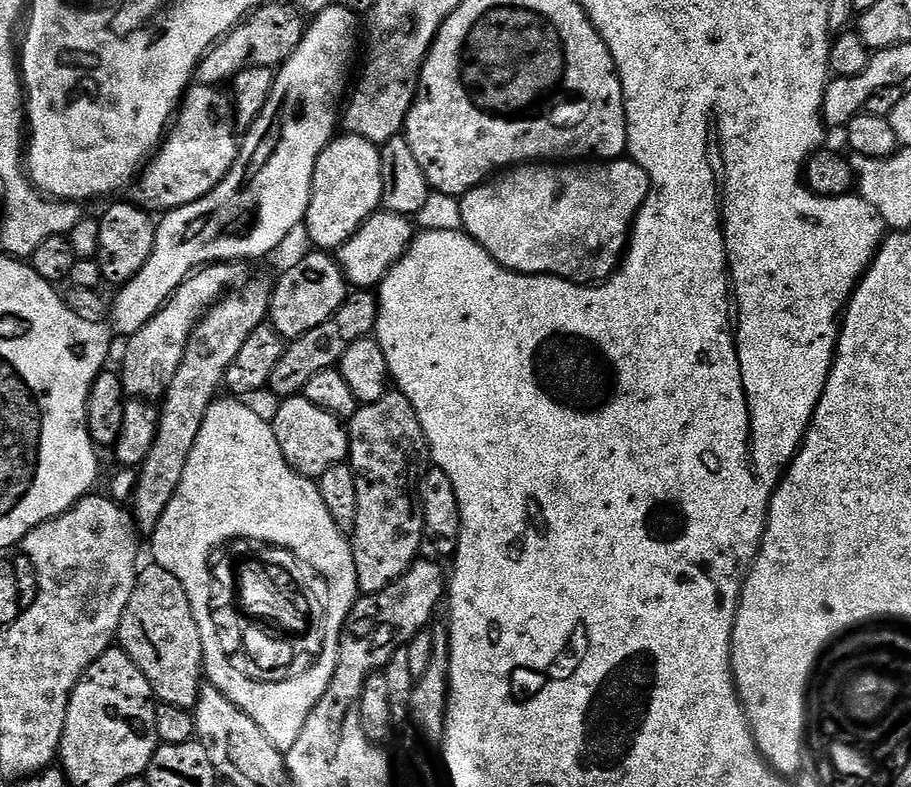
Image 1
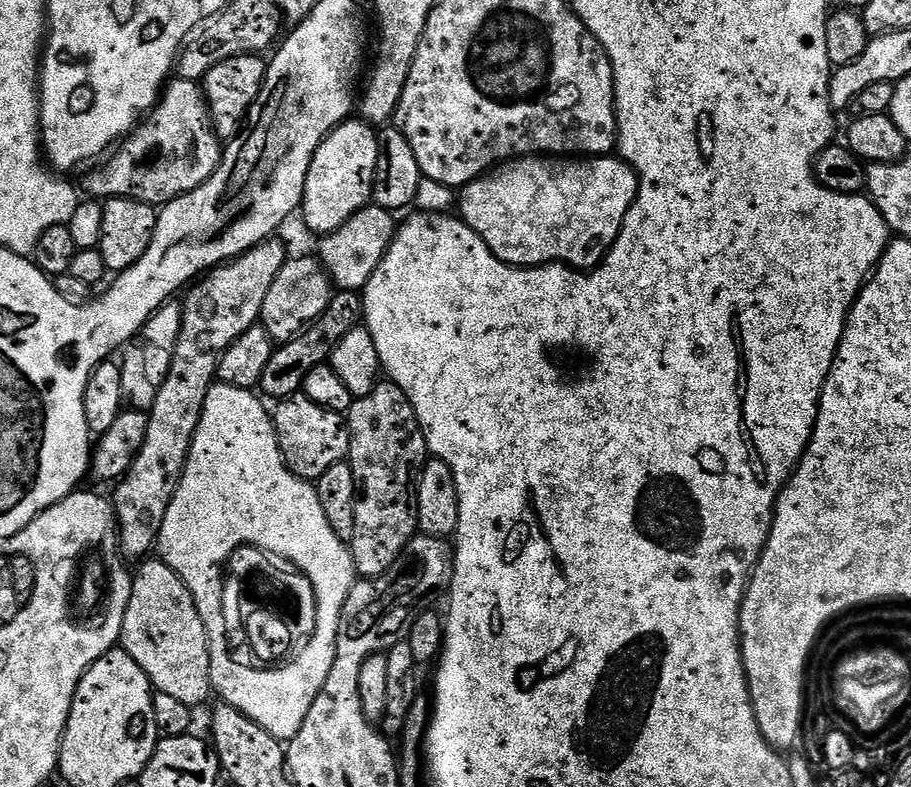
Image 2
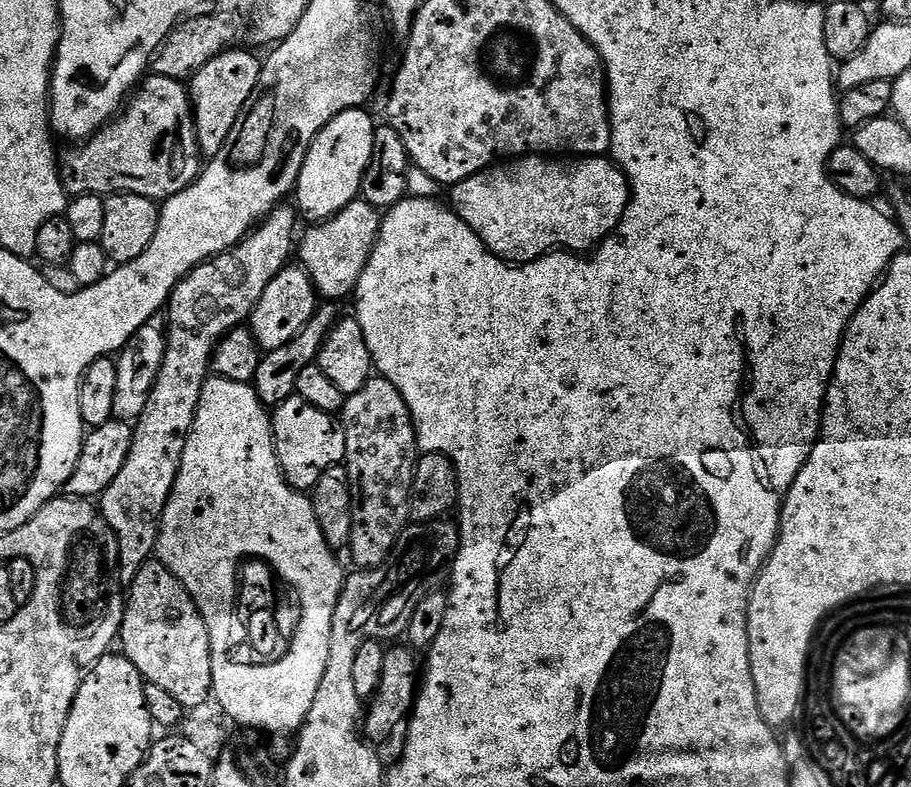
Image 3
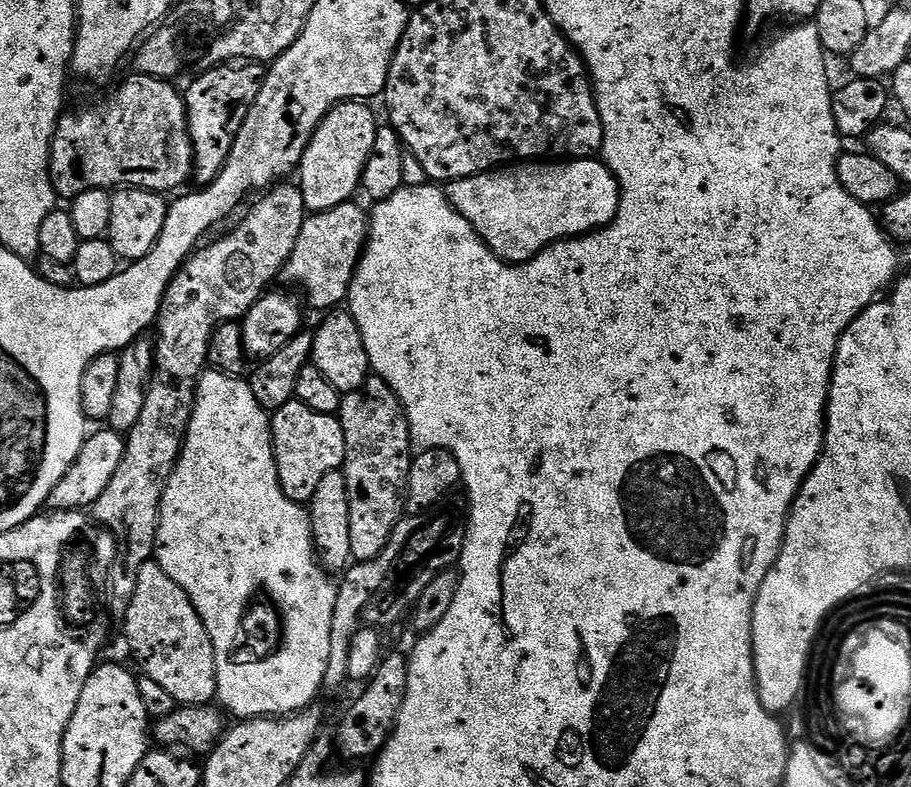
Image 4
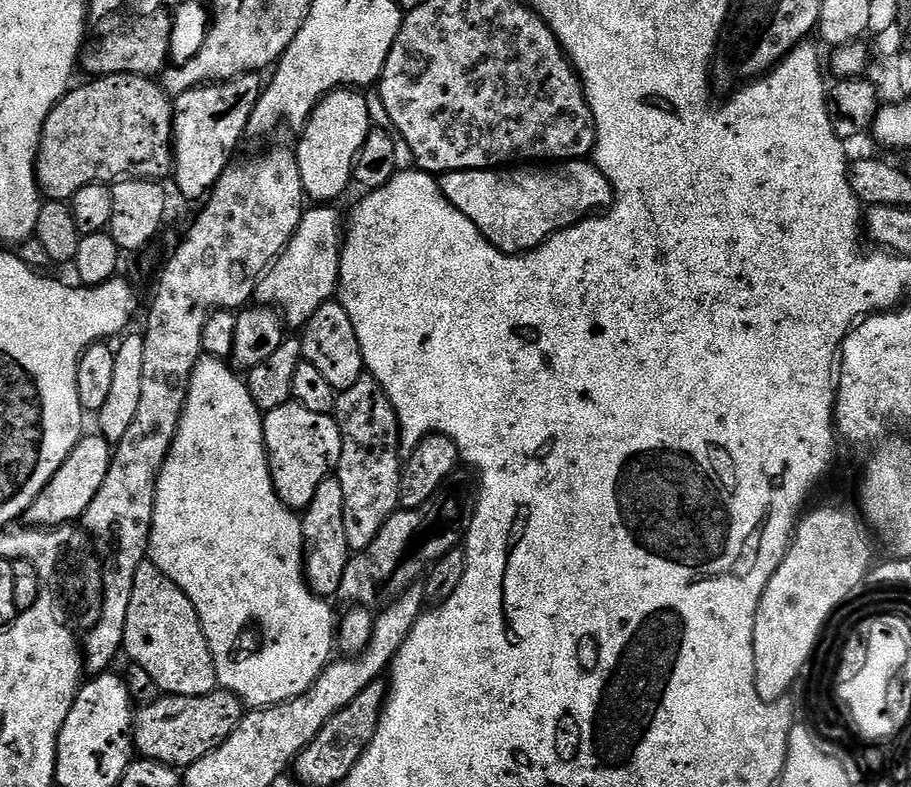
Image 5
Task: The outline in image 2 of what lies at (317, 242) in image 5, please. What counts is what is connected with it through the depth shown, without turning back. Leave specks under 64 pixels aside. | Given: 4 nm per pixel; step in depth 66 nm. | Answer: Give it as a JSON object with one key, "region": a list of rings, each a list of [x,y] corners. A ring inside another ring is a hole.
{"region":[[[369,203],[368,207],[358,210],[354,218],[350,218],[338,230],[319,241],[318,259],[324,265],[337,289],[345,292],[359,293],[370,282],[370,274],[378,270],[390,242],[396,236],[397,217],[377,204]]]}

